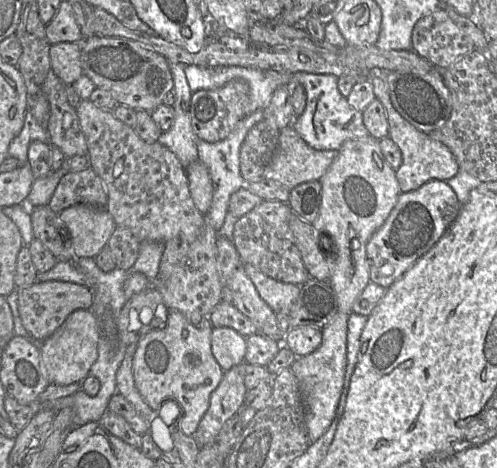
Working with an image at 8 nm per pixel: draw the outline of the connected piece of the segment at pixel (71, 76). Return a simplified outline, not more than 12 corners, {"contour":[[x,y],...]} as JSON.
{"contour":[[80,43],[52,44],[52,71],[65,85],[83,75]]}

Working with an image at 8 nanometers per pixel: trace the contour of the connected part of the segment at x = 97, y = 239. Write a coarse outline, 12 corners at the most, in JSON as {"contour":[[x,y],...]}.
{"contour":[[75,204],[58,214],[74,258],[94,258],[115,221],[106,208]]}

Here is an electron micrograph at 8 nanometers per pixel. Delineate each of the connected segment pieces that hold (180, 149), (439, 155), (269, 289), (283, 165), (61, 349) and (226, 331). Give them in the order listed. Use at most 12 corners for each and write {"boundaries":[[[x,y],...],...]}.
{"boundaries":[[[169,62],[174,120],[160,144],[186,168],[199,159],[184,64]],[[370,72],[389,138],[402,152],[396,170],[406,193],[460,170],[446,145],[394,108],[386,73]],[[249,263],[244,270],[260,297],[286,317],[301,285],[284,283]],[[280,131],[264,177],[292,190],[320,180],[336,150]],[[71,313],[38,343],[49,385],[87,378],[98,357],[100,322]],[[213,328],[212,353],[224,372],[244,362],[246,338]]]}

